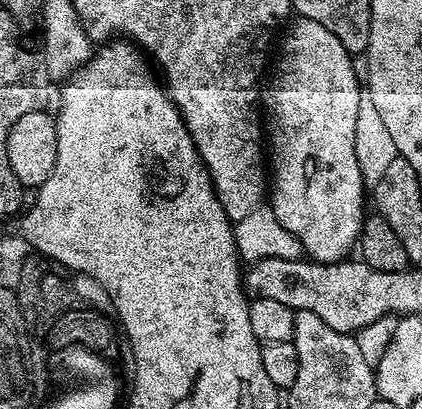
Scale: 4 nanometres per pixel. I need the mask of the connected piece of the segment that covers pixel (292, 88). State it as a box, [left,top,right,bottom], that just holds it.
[262,16,366,265]

